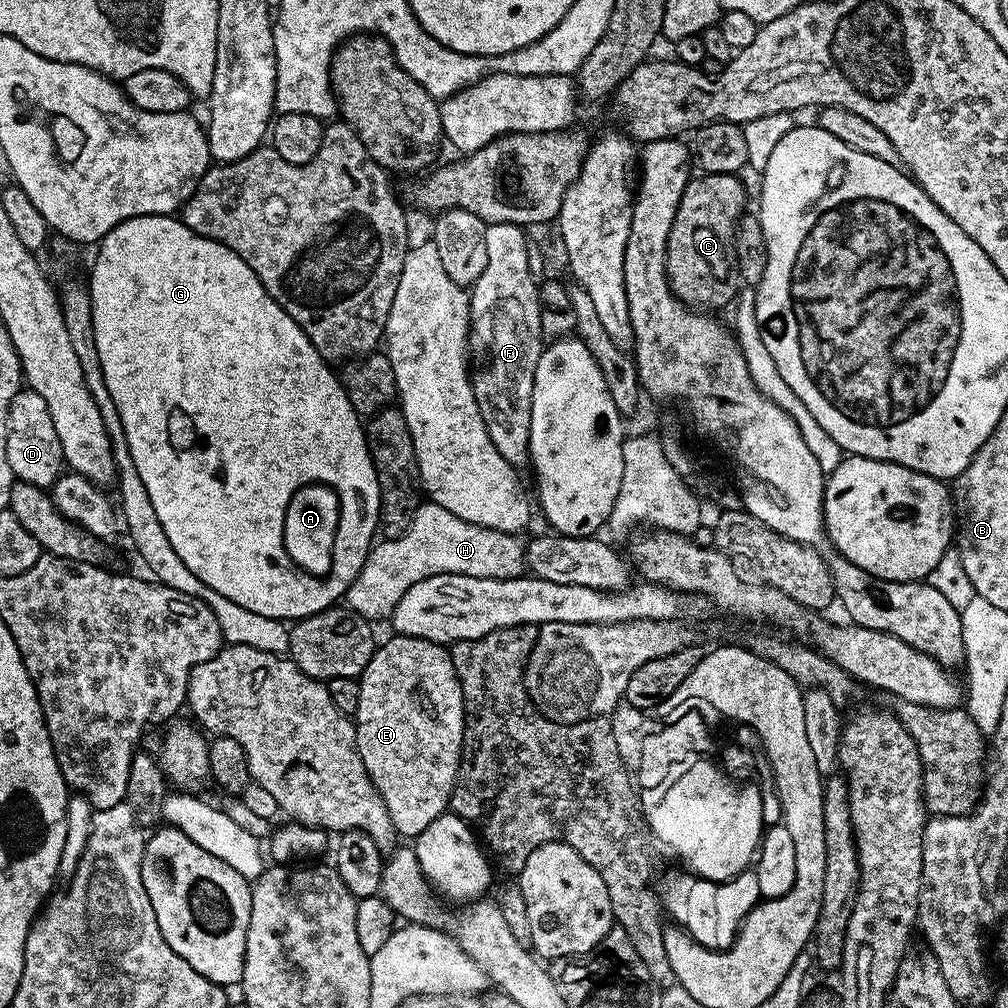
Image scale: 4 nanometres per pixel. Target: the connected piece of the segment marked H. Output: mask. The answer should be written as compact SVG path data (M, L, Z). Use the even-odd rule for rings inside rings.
M431 502L421 503L414 522L400 536L373 543L366 562L346 590L347 607L370 622L387 621L408 590L434 574L466 574L474 578L512 580L526 572L526 544L519 535L483 528L442 510Z

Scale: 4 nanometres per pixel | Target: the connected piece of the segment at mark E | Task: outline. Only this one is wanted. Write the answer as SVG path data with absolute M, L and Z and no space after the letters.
M392 634L389 637L385 644L383 641L377 647L376 653L372 655L370 662L366 666L366 670L358 678L360 681L360 697L358 698L358 710L354 717L356 749L366 766L366 770L370 774L370 778L374 782L374 786L378 790L378 794L386 802L386 810L390 810L390 818L394 822L397 833L401 837L410 836L410 838L417 838L436 818L447 813L450 808L452 787L455 786L460 775L462 753L464 751L464 694L458 674L454 670L452 653L445 645L435 644L429 640L414 638L413 636L397 636Z

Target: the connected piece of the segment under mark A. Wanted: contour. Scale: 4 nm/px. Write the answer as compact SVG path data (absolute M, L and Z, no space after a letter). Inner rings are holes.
M311 480L308 484L298 482L296 492L290 493L289 506L284 507L284 524L280 524L280 528L288 528L288 564L296 560L296 564L300 564L300 573L316 584L328 583L334 578L332 548L336 540L342 538L342 520L339 515L344 512L336 492L336 484L324 484L324 480ZM292 548L296 548L296 552L304 552L304 556L292 556Z

